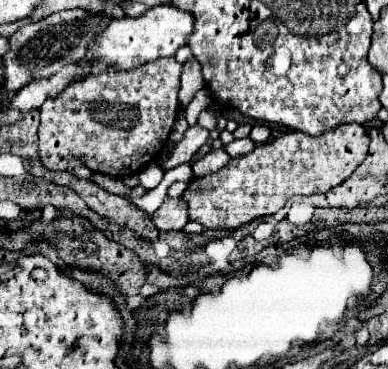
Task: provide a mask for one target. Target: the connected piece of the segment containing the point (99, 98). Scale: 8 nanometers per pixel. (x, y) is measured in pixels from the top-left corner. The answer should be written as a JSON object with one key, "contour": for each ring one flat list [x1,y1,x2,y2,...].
{"contour":[[173,56,149,60,145,66,137,66,133,70,105,70,105,74,95,74,81,82,73,82,73,86,67,86,57,98,47,98,41,106,39,126,41,162,51,170,65,170,67,160,77,156,81,162,85,162,85,166,113,178,137,174,143,166,159,156,173,130,179,114,177,92,181,70,183,64,179,64]]}

